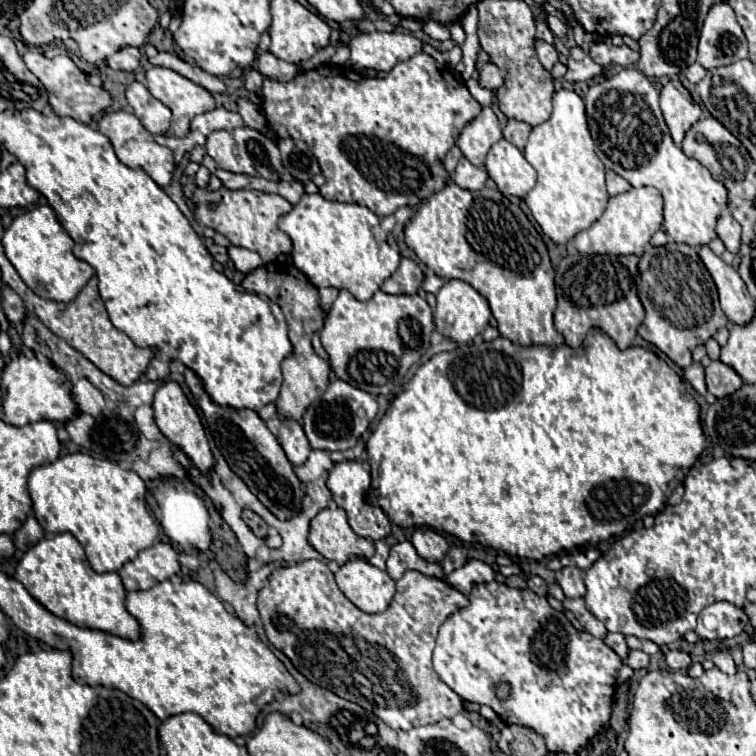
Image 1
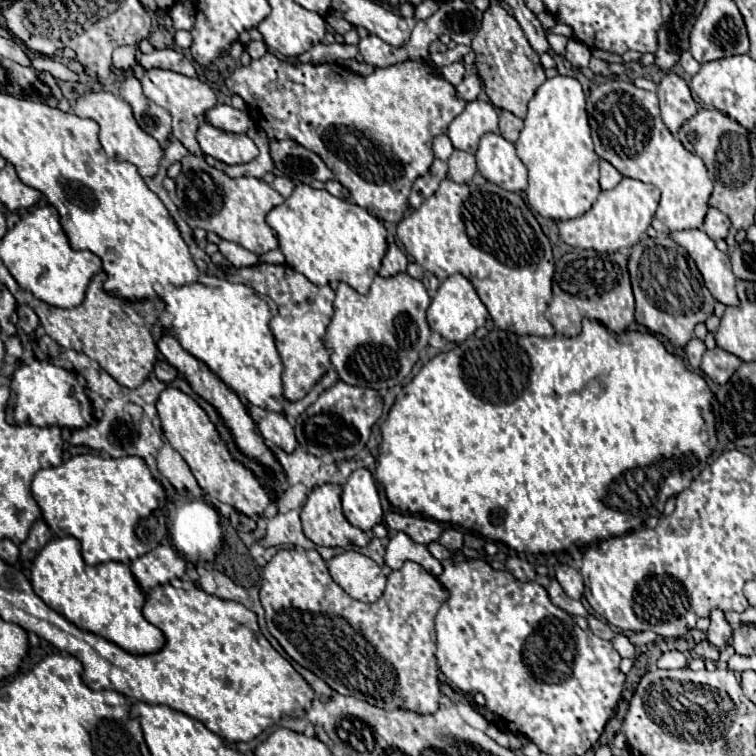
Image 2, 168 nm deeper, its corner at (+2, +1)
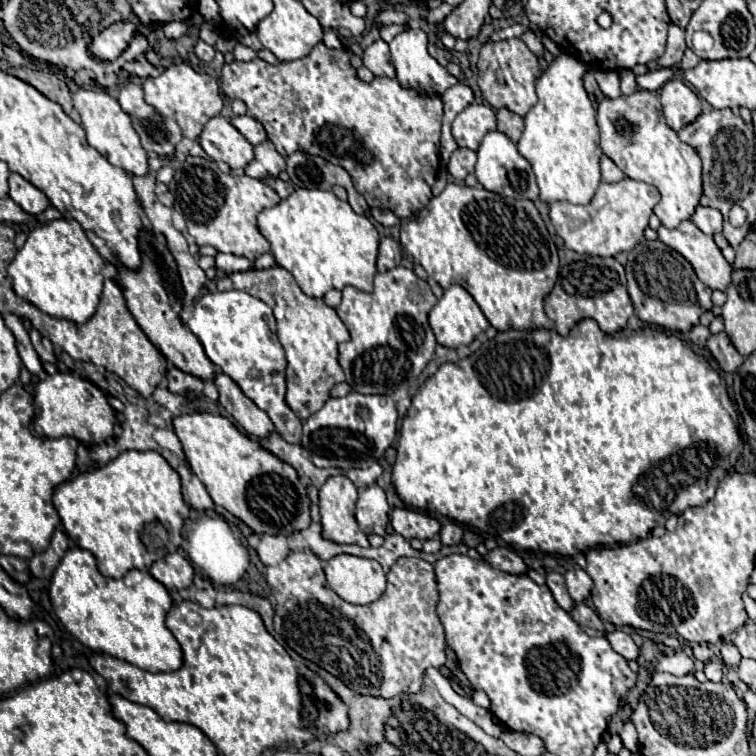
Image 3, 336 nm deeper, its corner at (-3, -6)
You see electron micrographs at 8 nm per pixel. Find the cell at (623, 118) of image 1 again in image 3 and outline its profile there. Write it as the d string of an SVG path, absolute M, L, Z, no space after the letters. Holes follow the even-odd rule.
M636 90L630 96L618 96L618 98L604 98L598 104L598 128L600 128L600 148L602 152L632 180L640 180L646 184L652 184L660 190L662 200L654 208L654 214L660 218L662 226L666 228L678 228L680 222L690 220L696 208L700 206L700 196L702 196L702 162L700 156L684 144L676 132L672 132L662 116L660 110L660 98L654 92L648 90Z

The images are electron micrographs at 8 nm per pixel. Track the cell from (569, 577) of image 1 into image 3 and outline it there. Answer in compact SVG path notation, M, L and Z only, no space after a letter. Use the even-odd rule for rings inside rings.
M574 568L574 570L568 570L566 572L566 586L568 586L568 592L570 592L570 598L574 602L584 602L590 592L592 592L592 578L582 570L582 568Z

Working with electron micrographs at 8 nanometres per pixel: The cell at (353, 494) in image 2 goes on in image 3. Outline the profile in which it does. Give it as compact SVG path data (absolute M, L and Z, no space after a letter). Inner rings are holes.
M368 486L356 502L356 522L364 534L380 534L384 536L388 526L390 506L386 502L386 494L380 486Z

